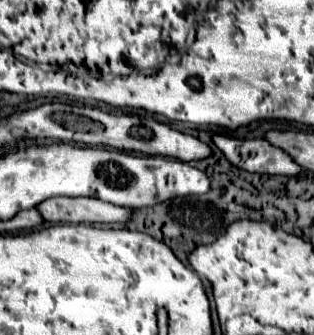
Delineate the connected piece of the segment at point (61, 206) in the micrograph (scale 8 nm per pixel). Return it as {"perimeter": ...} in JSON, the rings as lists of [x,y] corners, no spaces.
{"perimeter":[[[79,197],[47,199],[37,209],[49,223],[129,223],[129,217],[133,217],[127,207]]]}

